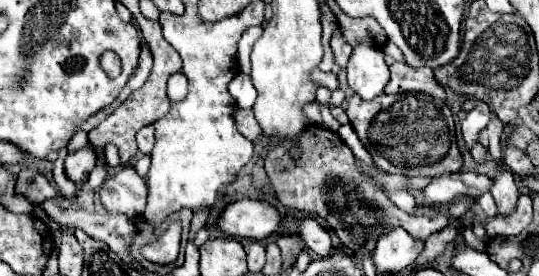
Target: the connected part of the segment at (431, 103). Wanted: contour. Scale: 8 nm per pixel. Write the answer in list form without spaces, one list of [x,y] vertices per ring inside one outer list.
[[[381,93],[373,101],[353,95],[347,103],[347,117],[357,131],[373,161],[385,173],[401,173],[407,177],[445,175],[461,169],[463,159],[457,149],[455,123],[449,107],[441,99],[425,93]]]

